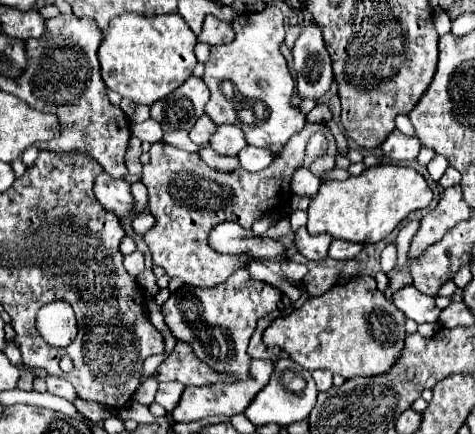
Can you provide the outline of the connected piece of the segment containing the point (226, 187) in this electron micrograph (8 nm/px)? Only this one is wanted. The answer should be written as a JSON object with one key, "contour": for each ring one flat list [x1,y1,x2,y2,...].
{"contour":[[306,123,304,129,294,135,284,151,262,171,250,173,246,169,222,173,208,167,198,153,188,153,176,149,170,143,158,141,150,147,150,163,144,165,142,183,148,189,150,213,156,217,156,225,144,235,144,241,152,253,152,263,160,265,166,275,180,277,192,287,214,287,226,281,238,267,248,265,252,259,246,255,222,255,208,245,210,227,222,221,236,221,238,225,250,229,252,223,266,211,278,211,286,207,290,199,290,181,298,167,304,165,304,149,310,135,322,133,328,141,328,149,318,161,312,163,312,173,322,177,326,171,334,169,336,163,336,143,330,129,324,123]]}

